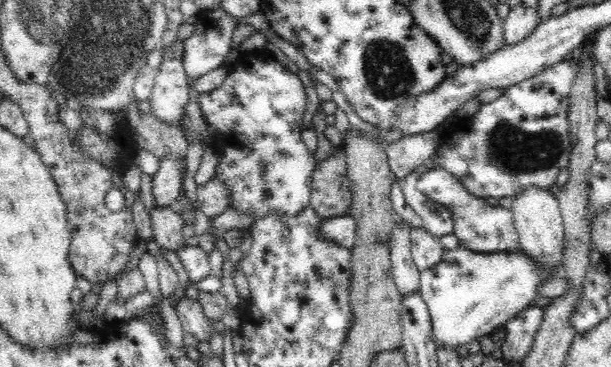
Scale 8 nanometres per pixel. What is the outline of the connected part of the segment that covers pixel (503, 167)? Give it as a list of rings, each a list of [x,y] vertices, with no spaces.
[[[574,56],[565,58],[561,62],[544,68],[535,76],[506,86],[499,98],[489,102],[489,104],[482,104],[477,113],[469,116],[469,118],[462,120],[451,115],[437,126],[435,130],[442,139],[433,156],[399,182],[406,200],[406,206],[413,208],[416,214],[422,218],[424,228],[429,234],[435,238],[440,238],[453,232],[451,211],[429,199],[427,195],[416,188],[420,176],[429,170],[445,169],[456,176],[473,196],[481,199],[513,199],[513,196],[517,196],[517,192],[523,192],[529,186],[549,189],[555,184],[561,169],[565,169],[569,164],[572,151],[567,112],[569,112],[569,98],[571,98],[572,84],[576,78],[577,69],[578,63]]]

